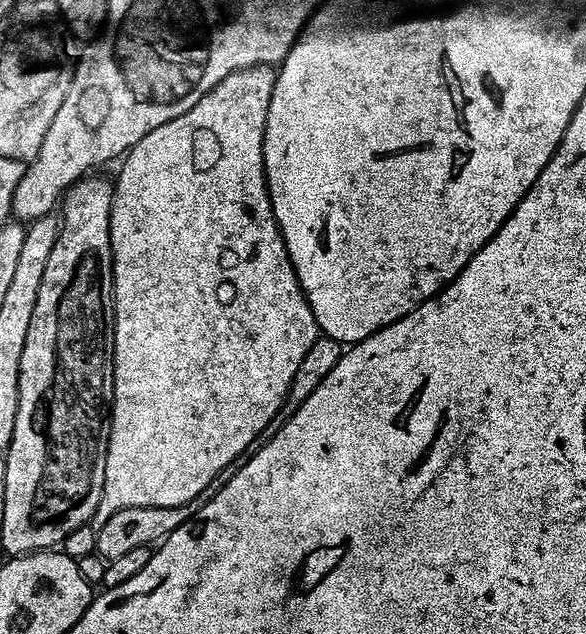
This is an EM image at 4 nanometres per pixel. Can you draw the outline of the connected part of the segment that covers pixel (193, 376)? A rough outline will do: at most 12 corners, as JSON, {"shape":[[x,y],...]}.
{"shape":[[276,68],[126,152],[89,524],[193,501],[313,341]]}

